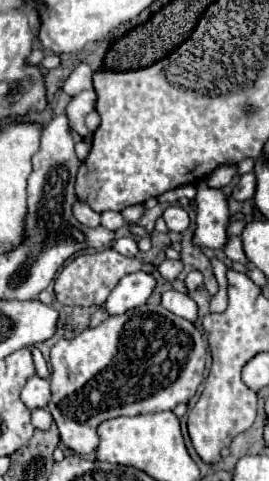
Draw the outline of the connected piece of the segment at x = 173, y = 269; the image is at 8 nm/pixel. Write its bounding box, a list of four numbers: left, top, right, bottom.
[157,260,183,282]

